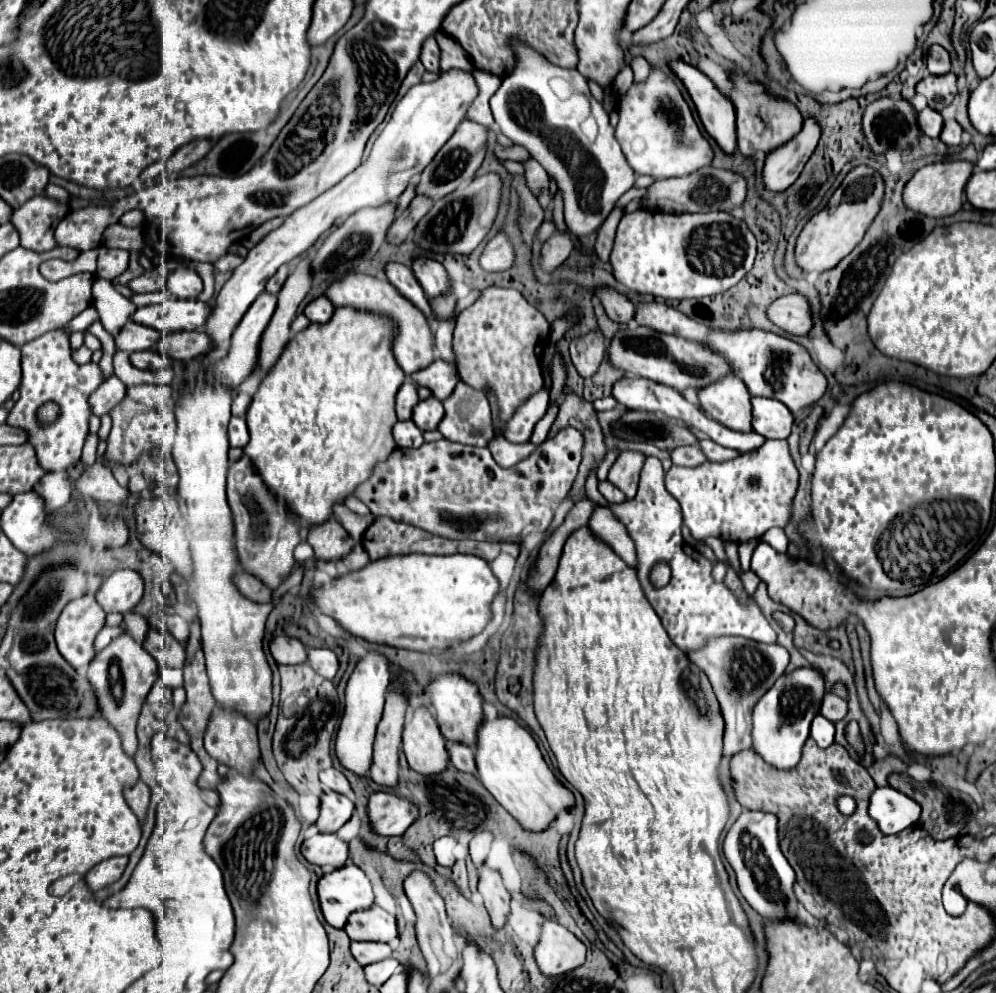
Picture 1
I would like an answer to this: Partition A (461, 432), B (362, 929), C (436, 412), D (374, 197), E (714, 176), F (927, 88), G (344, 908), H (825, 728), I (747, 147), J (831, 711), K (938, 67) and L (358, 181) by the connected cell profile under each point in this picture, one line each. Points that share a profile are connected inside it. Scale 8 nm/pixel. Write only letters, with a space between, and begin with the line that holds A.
A
B
C
D L
E
F
G
H
I
J
K

